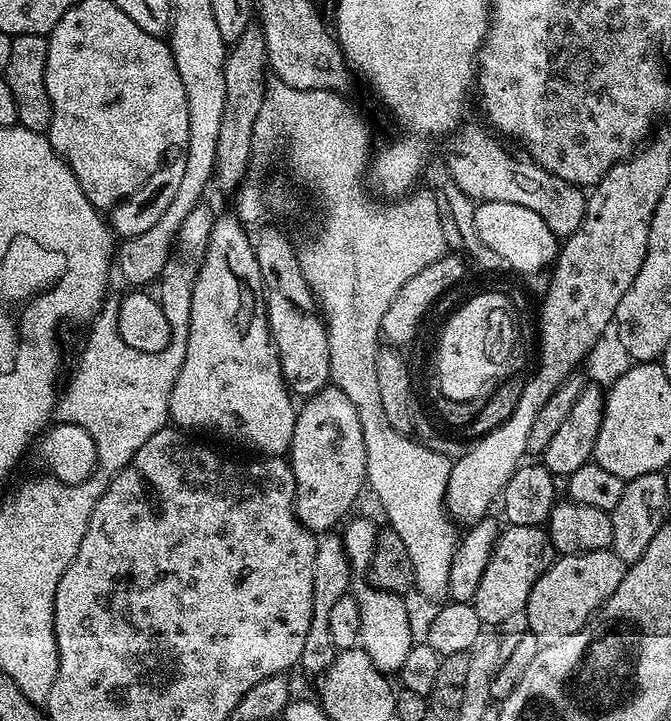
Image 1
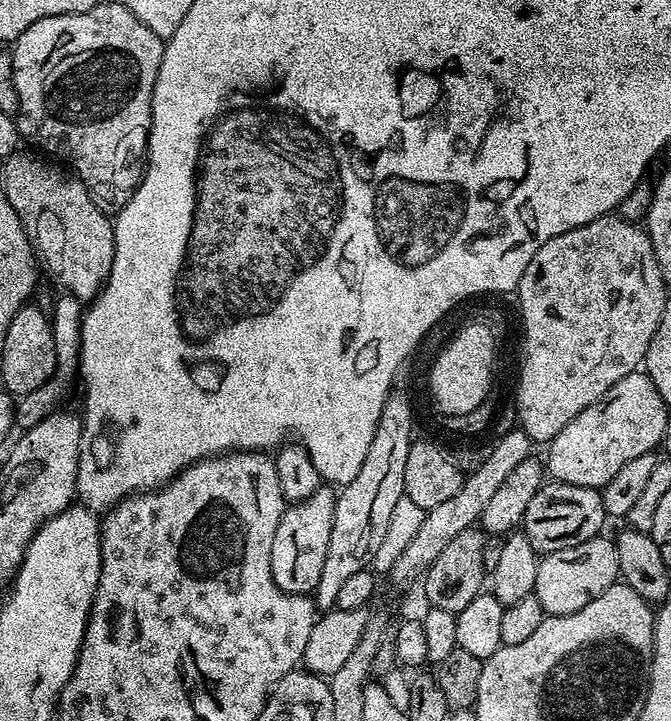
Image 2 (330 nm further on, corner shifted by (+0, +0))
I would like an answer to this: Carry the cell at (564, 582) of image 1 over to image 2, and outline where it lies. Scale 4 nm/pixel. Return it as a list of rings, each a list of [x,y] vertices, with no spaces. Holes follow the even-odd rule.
[[[601,534],[586,542],[578,542],[578,546],[566,546],[566,550],[554,550],[540,556],[538,578],[534,595],[542,602],[542,610],[550,616],[574,614],[574,610],[582,610],[586,602],[594,602],[602,590],[617,583],[618,554],[616,545],[607,535]]]

